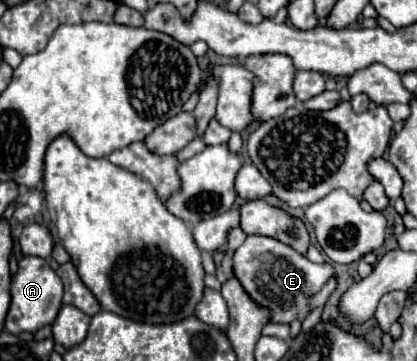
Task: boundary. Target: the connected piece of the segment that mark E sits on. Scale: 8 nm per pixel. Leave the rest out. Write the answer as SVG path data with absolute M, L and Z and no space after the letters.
M248 235L246 241L236 249L234 275L254 301L272 311L274 323L292 323L294 319L304 319L310 309L324 305L330 293L336 289L334 271L328 263L312 263L298 251L292 251L292 247L260 235Z

